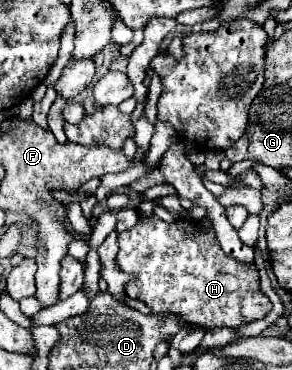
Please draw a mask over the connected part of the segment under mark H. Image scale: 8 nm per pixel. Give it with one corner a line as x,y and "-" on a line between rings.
142,216
132,230
118,234
118,246
118,268
136,276
126,284
126,296
144,302
154,314
172,314
204,328
234,328
260,320
272,310
268,296
260,292
256,268
226,256
214,232
202,232
192,220
168,224
156,216

